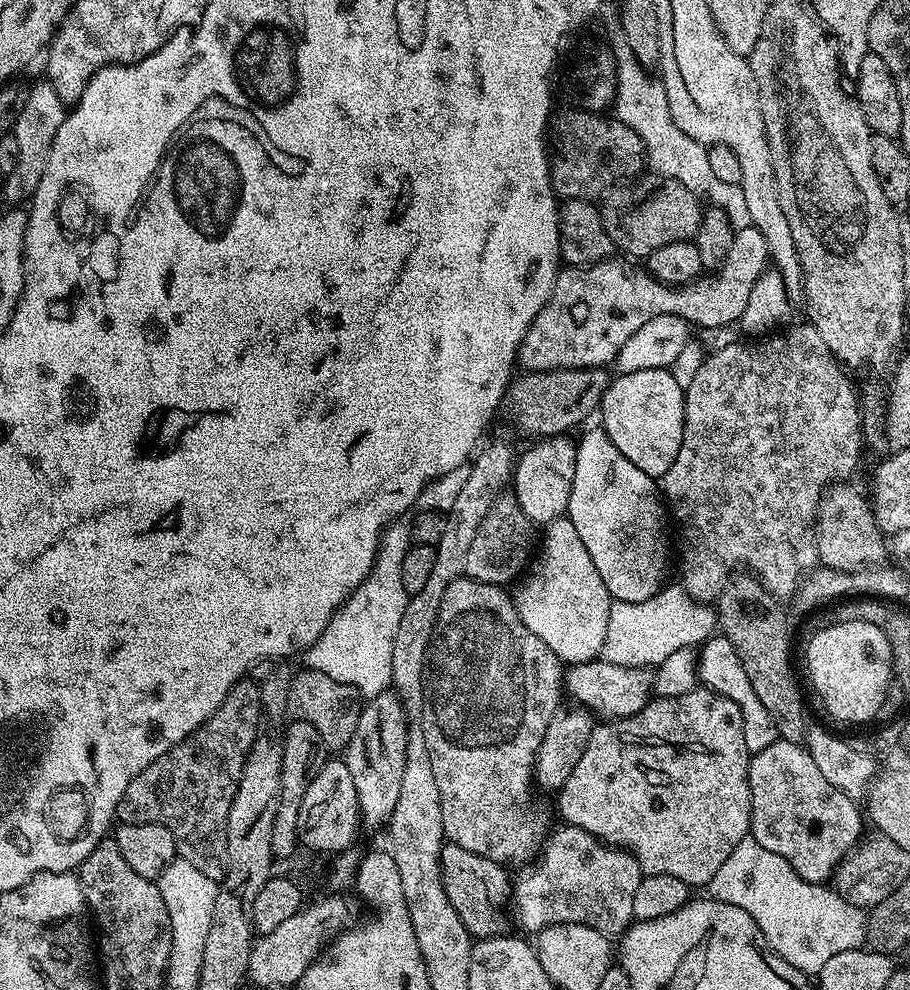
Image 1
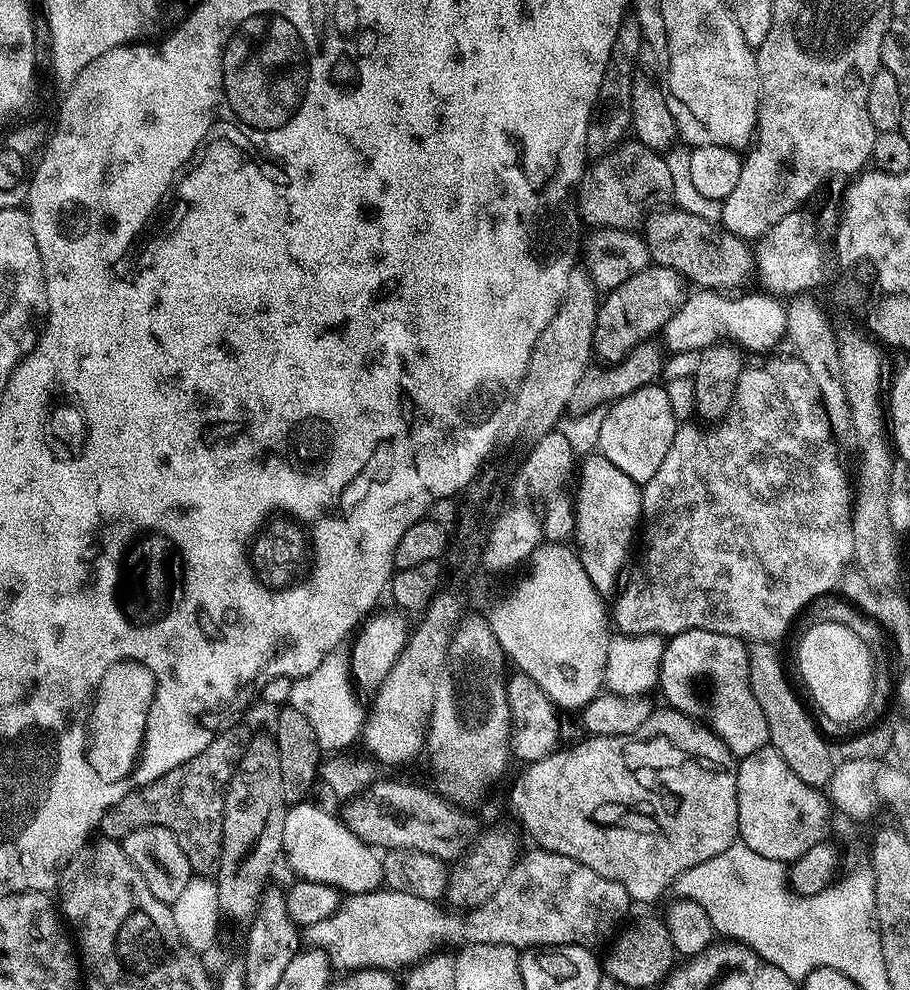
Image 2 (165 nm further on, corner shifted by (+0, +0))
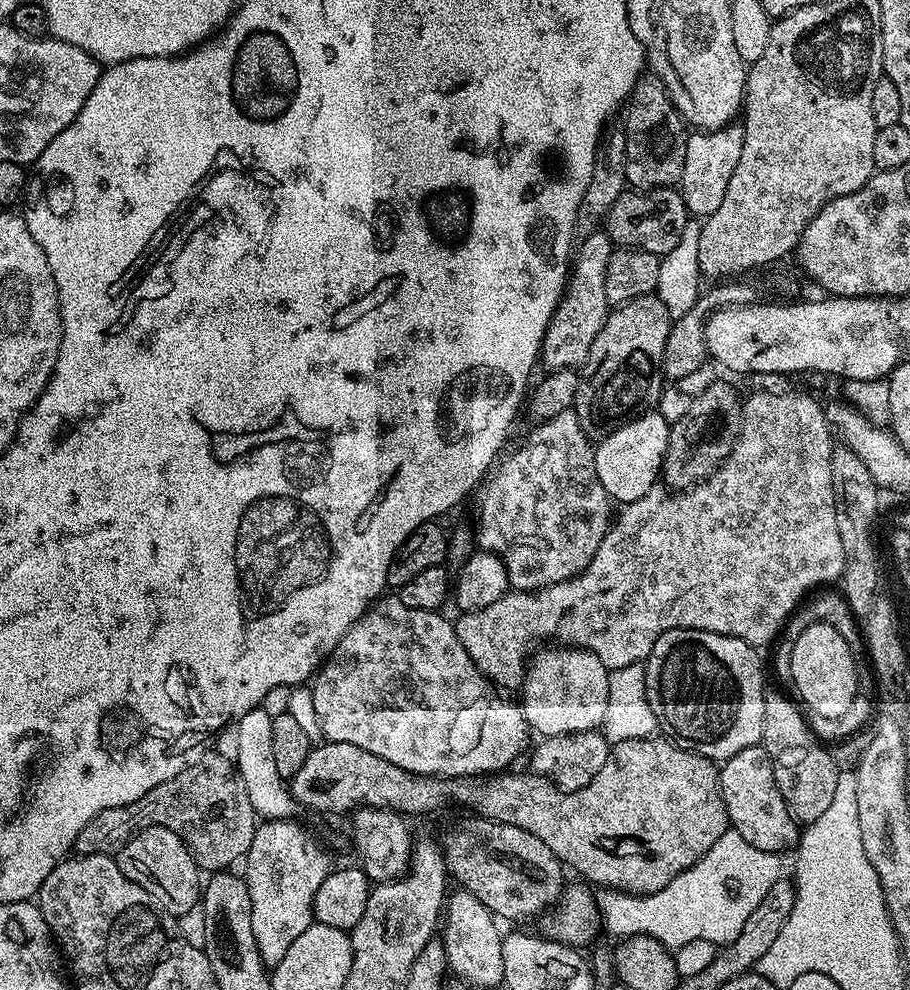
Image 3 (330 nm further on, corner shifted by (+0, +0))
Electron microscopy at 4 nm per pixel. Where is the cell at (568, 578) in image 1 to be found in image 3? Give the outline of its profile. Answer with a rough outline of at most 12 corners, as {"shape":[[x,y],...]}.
{"shape":[[556,646],[531,657],[522,709],[541,737],[604,722],[609,669]]}

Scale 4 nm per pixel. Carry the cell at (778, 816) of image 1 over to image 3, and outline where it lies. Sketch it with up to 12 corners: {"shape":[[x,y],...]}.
{"shape":[[763,747],[723,761],[731,831],[780,854],[801,829]]}

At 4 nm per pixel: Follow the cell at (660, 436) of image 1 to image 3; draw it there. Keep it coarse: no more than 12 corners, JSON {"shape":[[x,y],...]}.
{"shape":[[648,410],[594,451],[596,483],[617,505],[663,469],[671,423]]}

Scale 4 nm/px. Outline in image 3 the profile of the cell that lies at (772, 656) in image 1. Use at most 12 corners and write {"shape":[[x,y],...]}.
{"shape":[[765,691],[762,747],[801,825],[830,807],[838,765],[795,699]]}

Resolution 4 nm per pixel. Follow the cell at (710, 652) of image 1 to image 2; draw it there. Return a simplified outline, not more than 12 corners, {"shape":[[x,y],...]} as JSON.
{"shape":[[686,630],[658,692],[737,758],[769,743],[748,647]]}

